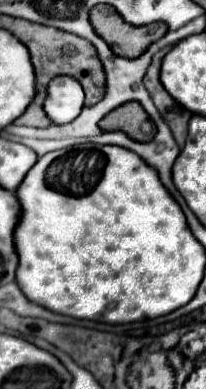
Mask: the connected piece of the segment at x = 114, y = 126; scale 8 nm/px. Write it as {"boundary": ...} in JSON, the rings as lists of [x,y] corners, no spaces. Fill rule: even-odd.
{"boundary":[[[131,101],[131,103],[117,107],[109,115],[105,115],[105,123],[99,123],[99,127],[105,127],[105,131],[123,131],[135,141],[149,141],[155,131],[149,131],[149,133],[147,129],[143,131],[143,123],[147,121],[149,117],[145,109],[139,103]]]}

